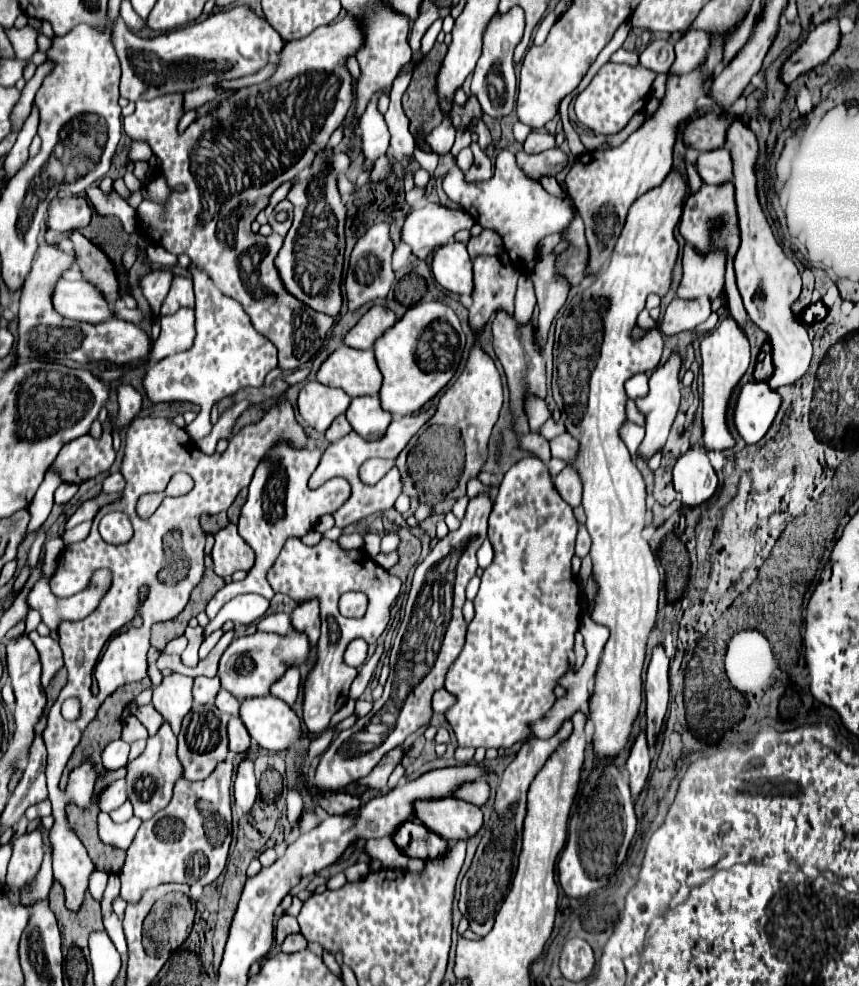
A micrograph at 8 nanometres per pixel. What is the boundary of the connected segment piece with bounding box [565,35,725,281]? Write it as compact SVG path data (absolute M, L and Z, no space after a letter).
M713 35L713 39L715 43L709 49L709 57L705 65L681 77L669 75L667 93L657 113L649 117L637 131L633 131L619 147L613 147L607 151L587 151L575 157L565 183L567 183L567 193L571 195L585 223L585 237L589 245L589 265L585 267L585 279L591 281L609 263L613 247L621 235L627 211L633 205L633 201L645 195L647 191L651 191L653 187L661 185L665 177L669 175L673 165L673 145L675 145L677 125L681 121L687 121L695 113L697 99L701 95L707 95L709 91L709 85L705 85L705 79L713 75L715 65L719 65L723 57L725 37Z

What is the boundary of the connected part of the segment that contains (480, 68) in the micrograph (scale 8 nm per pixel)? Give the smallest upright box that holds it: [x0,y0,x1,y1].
[471,7,525,119]

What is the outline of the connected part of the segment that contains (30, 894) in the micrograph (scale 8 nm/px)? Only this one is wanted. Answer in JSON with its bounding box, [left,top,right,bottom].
[19,847,53,907]

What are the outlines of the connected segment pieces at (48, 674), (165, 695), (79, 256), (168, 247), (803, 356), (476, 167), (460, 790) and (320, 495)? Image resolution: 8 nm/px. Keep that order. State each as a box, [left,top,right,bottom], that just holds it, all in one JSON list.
[[28,630,63,689],[153,673,193,735],[69,231,119,299],[123,15,361,371],[725,117,813,389],[465,143,493,181],[453,781,489,807],[207,443,351,619]]

